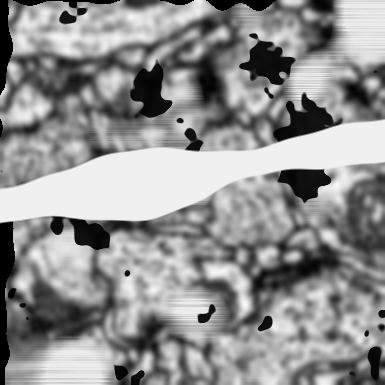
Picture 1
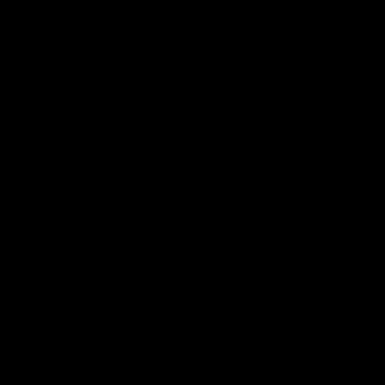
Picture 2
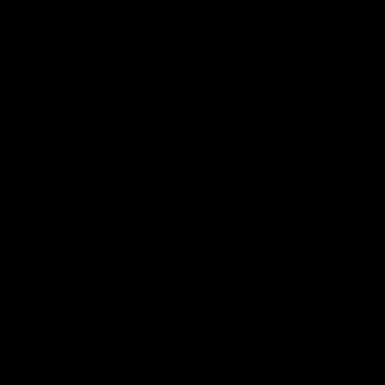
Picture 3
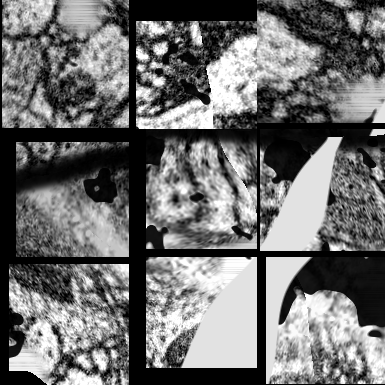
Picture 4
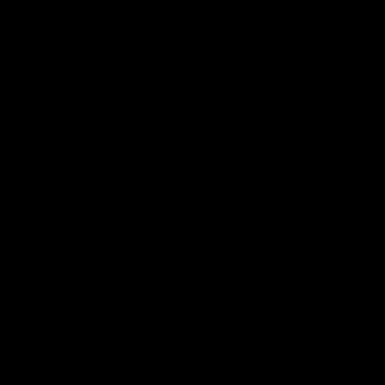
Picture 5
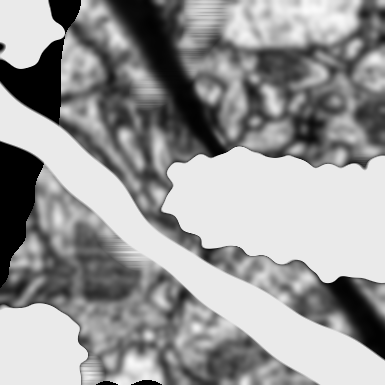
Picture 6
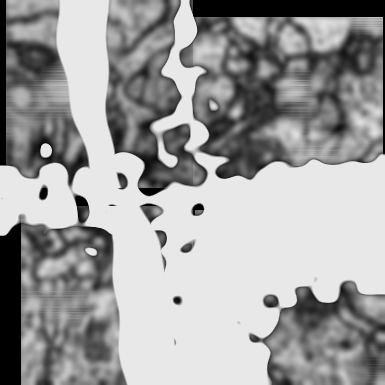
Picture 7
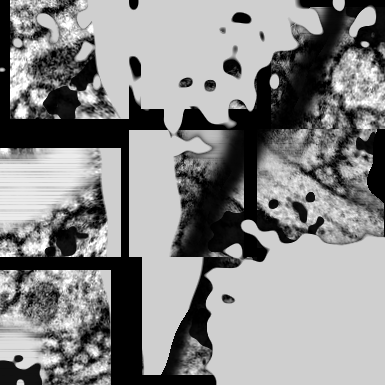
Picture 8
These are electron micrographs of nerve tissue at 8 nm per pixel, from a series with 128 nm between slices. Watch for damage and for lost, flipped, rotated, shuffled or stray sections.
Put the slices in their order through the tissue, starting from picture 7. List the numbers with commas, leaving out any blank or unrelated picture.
7, 6, 4, 8, 1

